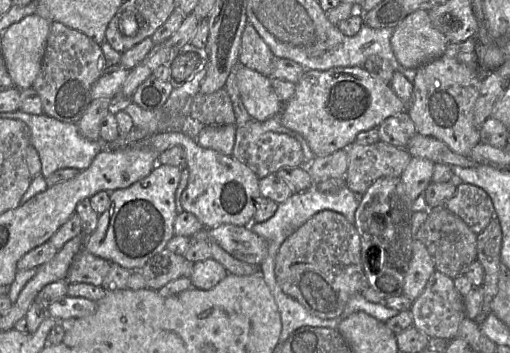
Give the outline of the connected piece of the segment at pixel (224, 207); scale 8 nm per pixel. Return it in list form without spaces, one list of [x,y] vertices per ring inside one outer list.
[[[181,132],[153,134],[148,136],[141,146],[150,147],[157,153],[173,146],[181,146],[184,149],[189,178],[181,195],[181,205],[183,210],[192,213],[204,228],[211,229],[221,224],[249,227],[254,222],[256,201],[261,196],[259,178],[232,155],[227,156],[204,148],[196,140]]]

